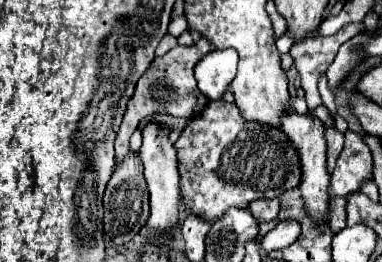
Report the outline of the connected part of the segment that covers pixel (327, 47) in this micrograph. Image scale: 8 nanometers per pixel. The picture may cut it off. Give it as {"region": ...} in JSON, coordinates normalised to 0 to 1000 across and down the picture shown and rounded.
{"region":[[[914,88],[866,141],[819,141],[762,179],[772,256],[788,286],[788,340],[798,347],[798,385],[814,424],[846,401],[840,363],[830,347],[835,286],[851,279],[856,256],[872,240],[887,179],[919,141],[940,134],[945,111],[950,111],[950,88]]]}

